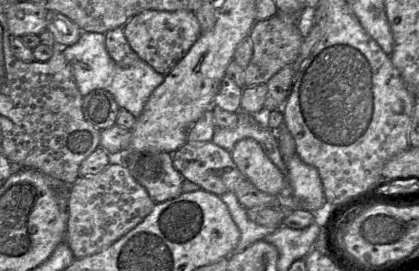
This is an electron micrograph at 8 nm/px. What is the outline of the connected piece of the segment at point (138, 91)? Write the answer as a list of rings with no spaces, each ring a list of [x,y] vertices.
[[[82,32],[79,40],[62,50],[72,68],[74,79],[82,96],[95,89],[110,92],[120,108],[126,109],[137,118],[152,92],[164,81],[165,75],[158,73],[143,60],[138,60],[127,68],[118,66],[108,54],[105,45],[105,34]]]

